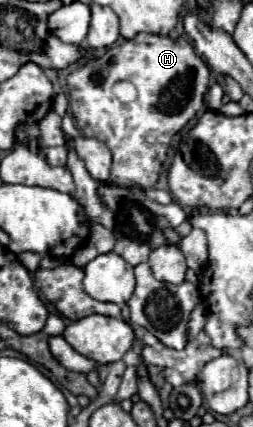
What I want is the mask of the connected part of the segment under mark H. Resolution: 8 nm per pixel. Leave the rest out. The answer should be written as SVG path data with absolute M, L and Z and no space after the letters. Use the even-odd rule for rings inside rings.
M140 32L132 40L108 48L102 56L88 60L86 66L68 76L70 108L80 132L102 140L112 152L110 180L126 186L156 184L166 150L176 132L180 132L204 106L210 70L196 56L192 44L184 38ZM128 80L136 88L136 98L126 102L110 90L116 82Z

